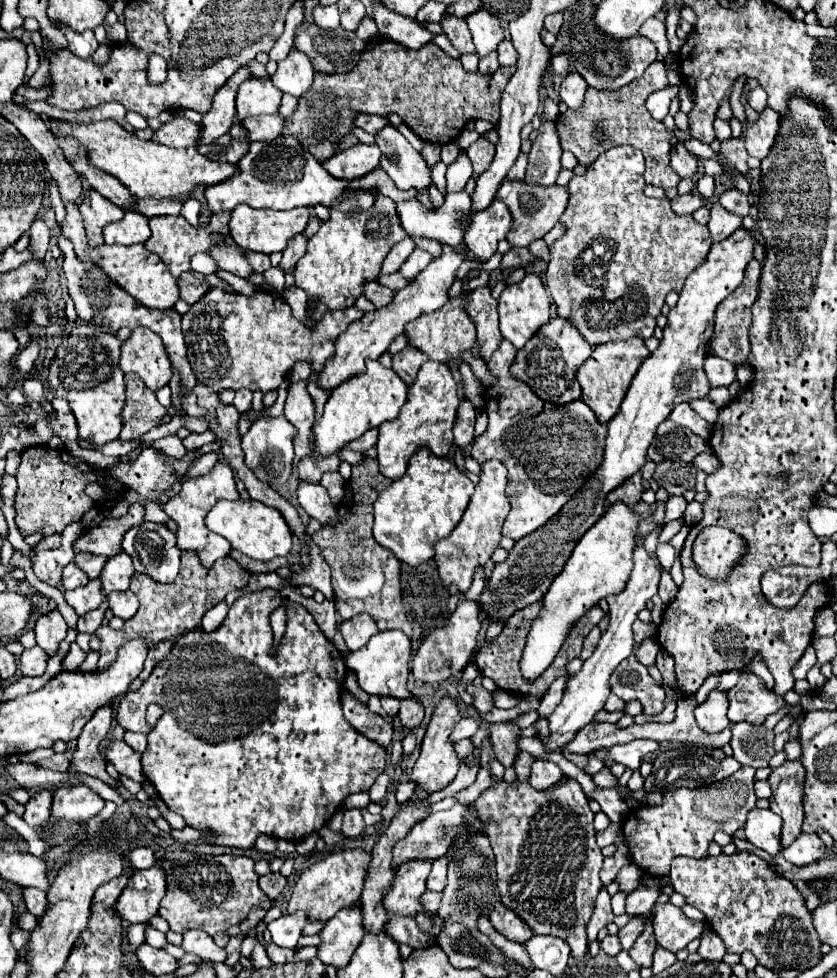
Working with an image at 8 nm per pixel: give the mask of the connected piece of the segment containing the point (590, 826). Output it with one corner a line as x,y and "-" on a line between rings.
564,776
564,780
560,780
556,786
548,788
548,790
536,790
536,788
532,788
528,782
512,782
512,784
508,784
508,782
502,780
502,782
496,782
494,786
490,786
488,790
484,790
484,792
480,794
480,798
474,802
474,806
476,806
478,814
480,814
480,820
482,820
484,828
486,828
486,834
488,834
490,844
492,844
492,850
494,850
494,854
496,854
496,876
498,876
498,888
500,888
500,894
502,894
502,904
504,904
506,908
510,908
516,916
520,916
520,920
524,920
524,922
530,926
530,930
532,930
534,934
548,934
548,936
558,936
558,938
562,938
562,940
570,946
572,958
574,958
576,962
584,962
584,958
586,958
586,954
588,954
586,924
588,924
588,920
590,920
590,916
592,916
594,900
596,900
596,896
598,896
598,892
600,892
600,888
602,888
602,882
600,882
598,872
600,872
600,866
602,866
604,856
602,856
600,848
596,846
596,838
594,838
594,836
596,836
596,830
594,830
594,812
590,810
588,798
586,798
584,790
580,788
580,784
578,784
574,778

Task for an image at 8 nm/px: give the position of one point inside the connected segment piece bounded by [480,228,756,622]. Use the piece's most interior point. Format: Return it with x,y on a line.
673,373

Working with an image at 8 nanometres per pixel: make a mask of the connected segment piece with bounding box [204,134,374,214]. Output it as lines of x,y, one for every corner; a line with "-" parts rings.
280,134
276,140
266,142
250,142
250,150
248,154
236,164
238,172
236,176
220,182
220,184
212,184
210,188
204,190
206,196
206,204
212,210
212,214
220,212
220,210
232,210
236,204
250,204
252,208
268,208
268,210
290,210
294,206
314,206
314,204
324,204
324,206
336,206
344,212
354,212
354,210
366,210
372,206
372,192
360,192
358,196
350,198
350,200
340,200
342,192
348,188
348,180
336,180
334,176
330,176
322,164
300,144
300,140
296,136
284,136

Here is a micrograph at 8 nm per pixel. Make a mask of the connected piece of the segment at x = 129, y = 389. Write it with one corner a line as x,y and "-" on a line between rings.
128,372
126,374
126,402
122,410
122,432
120,440
138,440
148,430
158,426
167,409
159,403
156,395
148,388
140,376

